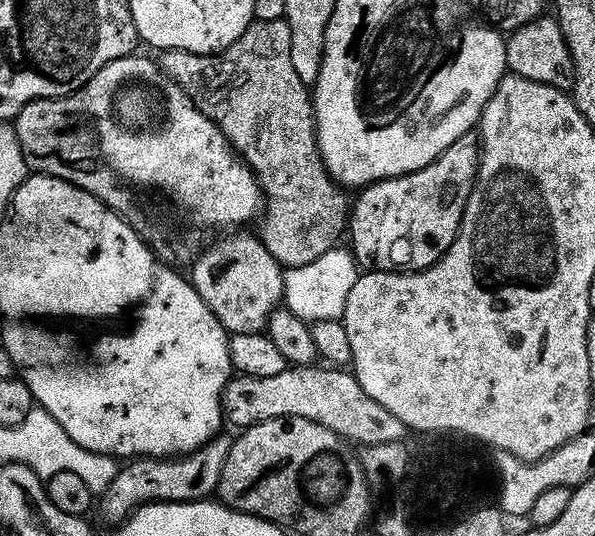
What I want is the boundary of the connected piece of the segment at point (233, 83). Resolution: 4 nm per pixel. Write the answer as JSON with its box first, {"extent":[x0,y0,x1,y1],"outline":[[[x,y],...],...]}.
{"extent":[157,20,349,268],"outline":[[[285,20],[282,21],[257,21],[251,22],[251,26],[244,31],[239,38],[236,39],[229,47],[225,47],[220,53],[183,53],[179,49],[165,49],[158,54],[157,64],[167,76],[184,89],[191,97],[191,102],[202,111],[206,117],[215,119],[223,136],[226,137],[232,149],[245,162],[248,169],[255,175],[256,181],[259,182],[260,188],[263,190],[263,218],[261,231],[259,230],[260,241],[263,242],[266,249],[284,268],[303,266],[321,255],[327,250],[334,248],[338,244],[338,237],[346,230],[349,221],[349,201],[344,195],[346,193],[339,185],[328,175],[327,169],[323,165],[323,160],[319,154],[319,148],[315,146],[315,114],[311,103],[311,93],[308,86],[304,85],[300,76],[297,75],[296,68],[292,64],[292,56],[289,51],[289,27]]]}

